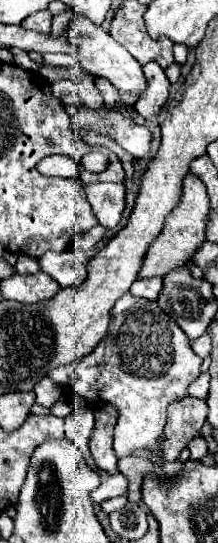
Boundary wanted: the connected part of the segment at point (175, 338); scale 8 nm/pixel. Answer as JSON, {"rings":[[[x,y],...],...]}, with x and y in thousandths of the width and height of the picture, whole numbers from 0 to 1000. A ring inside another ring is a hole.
{"rings":[[[578,538],[523,560],[495,619],[431,648],[358,667],[248,678],[229,696],[321,729],[367,729],[422,744],[486,740],[541,755],[523,829],[560,843],[624,825],[725,825],[761,785],[761,751],[862,729],[862,711],[917,692],[917,670],[927,659],[872,641],[853,615],[743,575],[725,556],[615,549]],[[394,681],[459,689],[394,689]]]}

